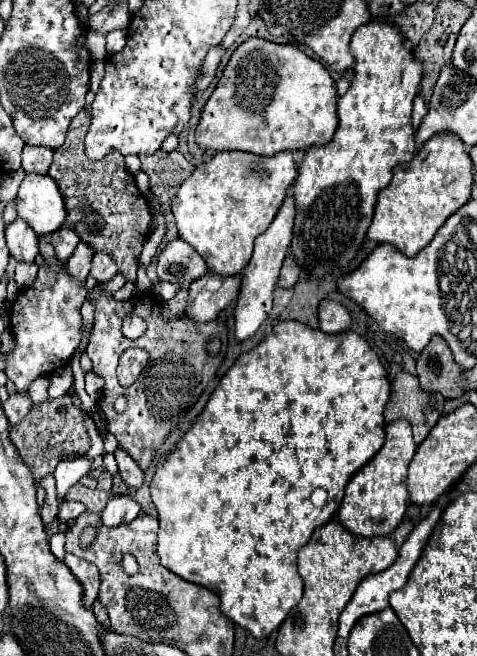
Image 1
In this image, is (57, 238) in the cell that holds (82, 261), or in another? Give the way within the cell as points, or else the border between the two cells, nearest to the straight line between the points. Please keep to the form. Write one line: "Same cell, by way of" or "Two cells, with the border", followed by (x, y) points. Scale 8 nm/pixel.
Two cells, with the border (67, 262), (68, 259), (70, 259), (70, 257), (74, 254), (74, 251), (76, 250), (76, 247), (78, 246), (78, 243), (80, 243), (81, 240)

